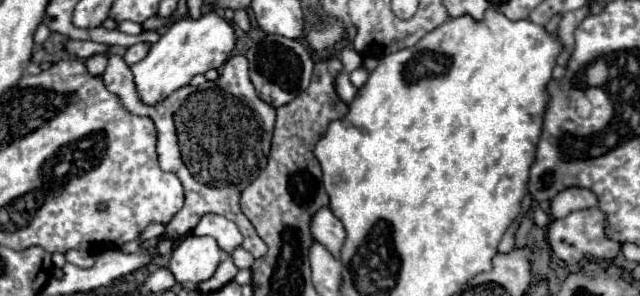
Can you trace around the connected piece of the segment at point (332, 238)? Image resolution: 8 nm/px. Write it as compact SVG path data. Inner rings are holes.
M319 207L319 211L311 215L309 227L311 227L311 235L319 243L323 243L335 257L339 257L339 249L345 239L345 229L341 221L329 211L329 207Z

